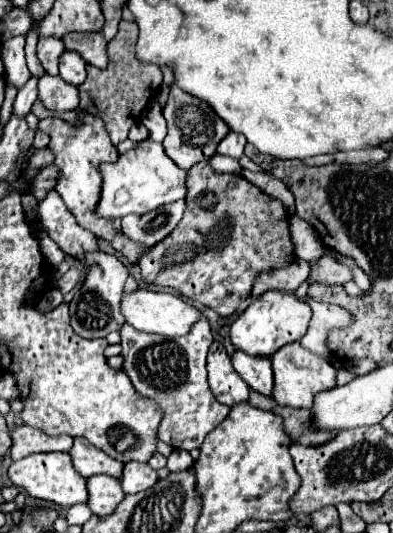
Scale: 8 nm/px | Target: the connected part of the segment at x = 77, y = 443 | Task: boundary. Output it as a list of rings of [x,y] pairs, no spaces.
[[[76,437],[74,439],[74,447],[72,447],[72,463],[74,463],[74,469],[84,477],[94,477],[94,475],[110,475],[110,477],[116,477],[120,479],[122,477],[122,469],[124,469],[124,463],[112,459],[110,455],[106,455],[104,451],[96,449],[92,443],[84,441],[82,437]]]

